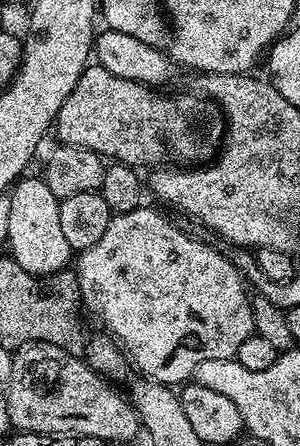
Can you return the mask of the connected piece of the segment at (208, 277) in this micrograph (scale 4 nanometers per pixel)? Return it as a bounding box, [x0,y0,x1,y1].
[76,208,255,388]

